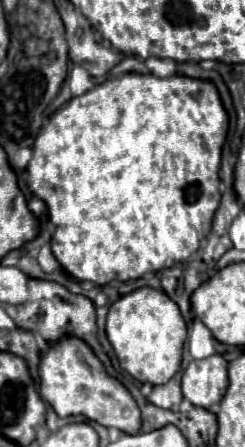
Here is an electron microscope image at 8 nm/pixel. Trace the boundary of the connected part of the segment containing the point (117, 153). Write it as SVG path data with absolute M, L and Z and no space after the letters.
M124 74L114 80L106 80L98 84L96 88L88 90L84 96L72 98L62 110L52 114L48 120L48 126L40 130L40 134L34 140L32 148L32 160L28 164L28 188L46 202L48 214L52 224L60 230L52 238L52 252L60 266L78 280L90 280L94 284L108 284L114 276L114 280L128 282L144 276L146 272L158 272L166 270L178 262L186 262L190 254L194 254L200 246L200 242L208 236L214 212L220 204L220 152L222 144L226 140L228 130L228 116L224 112L224 106L220 102L218 90L212 82L194 80L188 76L170 76L170 78L156 78L152 74Z

